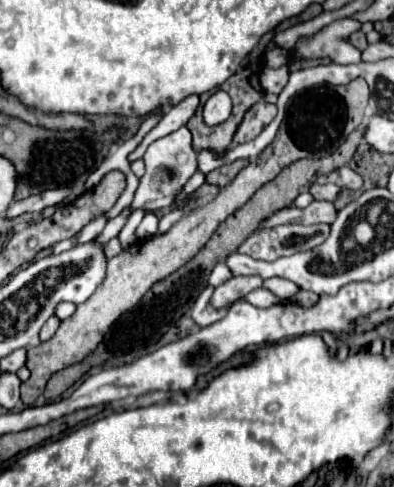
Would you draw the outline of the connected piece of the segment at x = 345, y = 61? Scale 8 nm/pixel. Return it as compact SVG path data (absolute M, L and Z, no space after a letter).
M339 19L313 35L299 37L295 43L295 54L290 58L323 59L328 57L337 65L349 65L361 61L361 51L355 49L347 39L351 33L359 31L361 23L355 19Z

